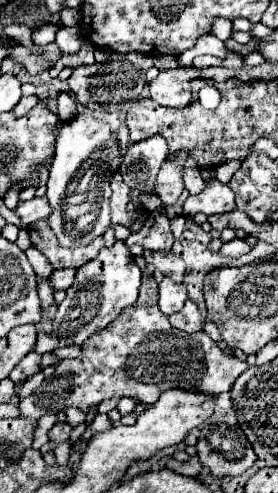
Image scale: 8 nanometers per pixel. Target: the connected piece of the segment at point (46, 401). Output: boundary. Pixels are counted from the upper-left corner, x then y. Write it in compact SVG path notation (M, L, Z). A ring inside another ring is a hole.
M143 272L143 290L139 292L137 302L131 308L125 308L107 328L101 328L95 332L95 336L87 338L81 346L83 354L75 360L61 360L59 366L55 366L55 374L45 378L39 386L39 394L31 394L19 404L19 416L39 420L45 414L57 414L67 408L79 408L85 414L93 410L101 400L107 398L121 398L121 396L135 396L145 404L153 404L159 400L161 392L169 388L183 388L183 390L201 390L207 394L221 394L229 392L233 382L239 374L245 372L247 362L239 358L227 356L205 332L181 332L175 330L167 316L157 306L157 284L153 280L151 272Z

